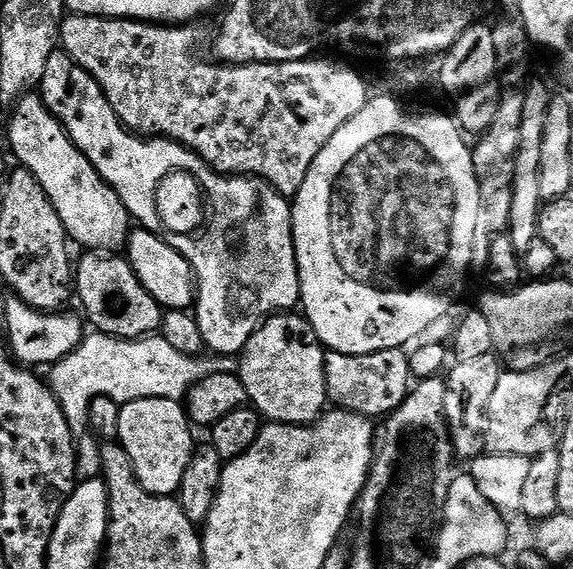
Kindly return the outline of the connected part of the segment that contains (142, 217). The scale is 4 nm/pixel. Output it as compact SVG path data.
M62 50L52 54L45 66L41 95L43 105L63 125L68 138L93 162L103 181L121 198L132 221L160 236L191 263L197 289L193 315L208 349L223 356L238 357L267 317L290 313L294 309L291 307L300 303L299 267L295 262L295 240L291 237L292 205L288 197L265 186L262 180L215 172L198 154L175 140L144 138L128 132L108 106L95 79Z

